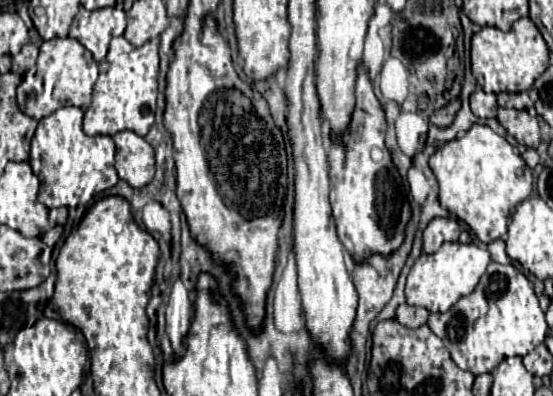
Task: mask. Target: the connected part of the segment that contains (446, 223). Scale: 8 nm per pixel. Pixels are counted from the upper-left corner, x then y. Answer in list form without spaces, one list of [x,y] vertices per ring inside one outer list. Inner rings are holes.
[[[434,218],[424,230],[424,252],[434,254],[444,242],[458,242],[460,228],[456,220]]]

